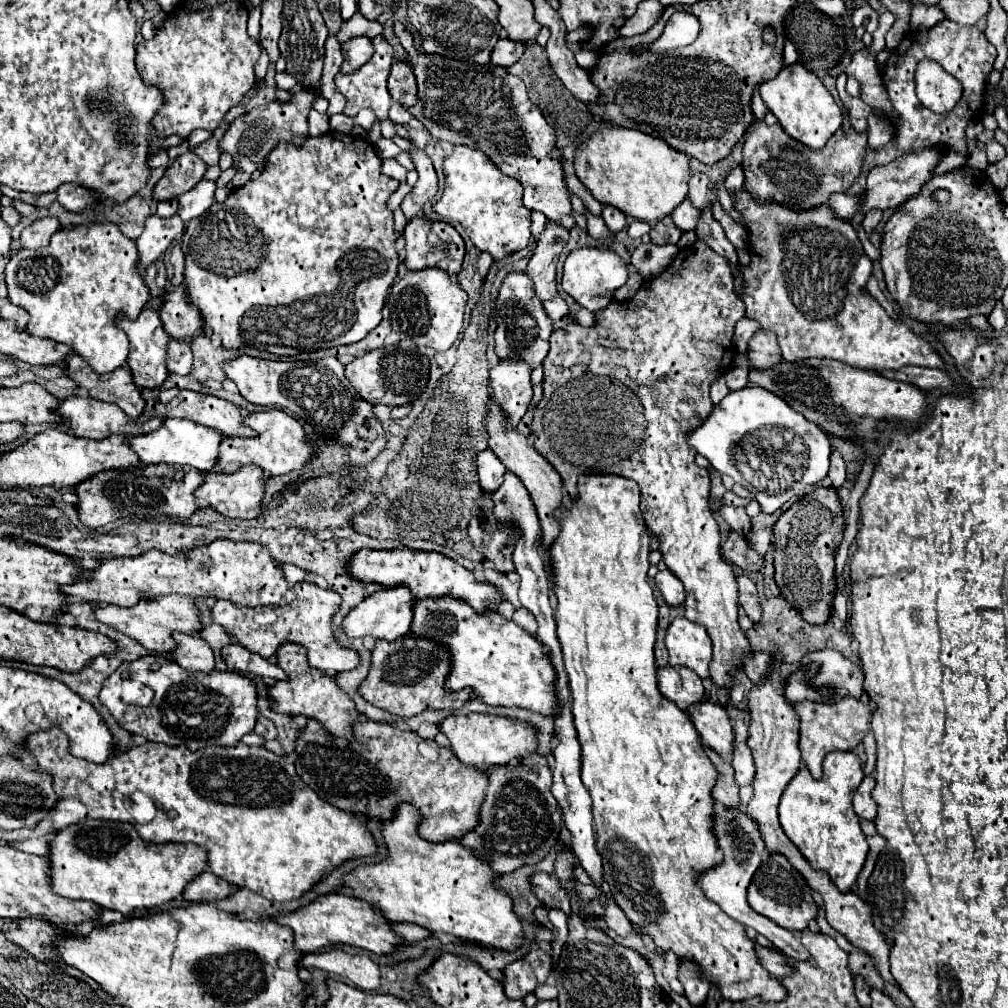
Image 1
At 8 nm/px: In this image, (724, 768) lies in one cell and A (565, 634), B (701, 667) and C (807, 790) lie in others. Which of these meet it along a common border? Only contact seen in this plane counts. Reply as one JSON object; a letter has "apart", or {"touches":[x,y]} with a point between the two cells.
{"A":{"touches":[716,772]},"B":"apart","C":"apart"}

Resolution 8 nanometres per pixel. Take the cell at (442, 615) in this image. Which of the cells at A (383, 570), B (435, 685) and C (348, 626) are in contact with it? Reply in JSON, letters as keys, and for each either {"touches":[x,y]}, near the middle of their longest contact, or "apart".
{"A":{"touches":[457,598]},"B":{"touches":[448,663]},"C":{"touches":[412,615]}}

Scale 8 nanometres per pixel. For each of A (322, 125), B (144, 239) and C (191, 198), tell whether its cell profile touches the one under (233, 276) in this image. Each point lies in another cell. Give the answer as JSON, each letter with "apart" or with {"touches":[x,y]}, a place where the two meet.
{"A":{"touches":[319,134]},"B":{"touches":[183,231]},"C":{"touches":[201,214]}}

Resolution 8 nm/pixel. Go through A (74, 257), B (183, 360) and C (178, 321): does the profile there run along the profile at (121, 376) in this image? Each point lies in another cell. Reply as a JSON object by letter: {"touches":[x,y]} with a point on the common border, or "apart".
{"A":{"touches":[92,367]},"B":"apart","C":"apart"}

